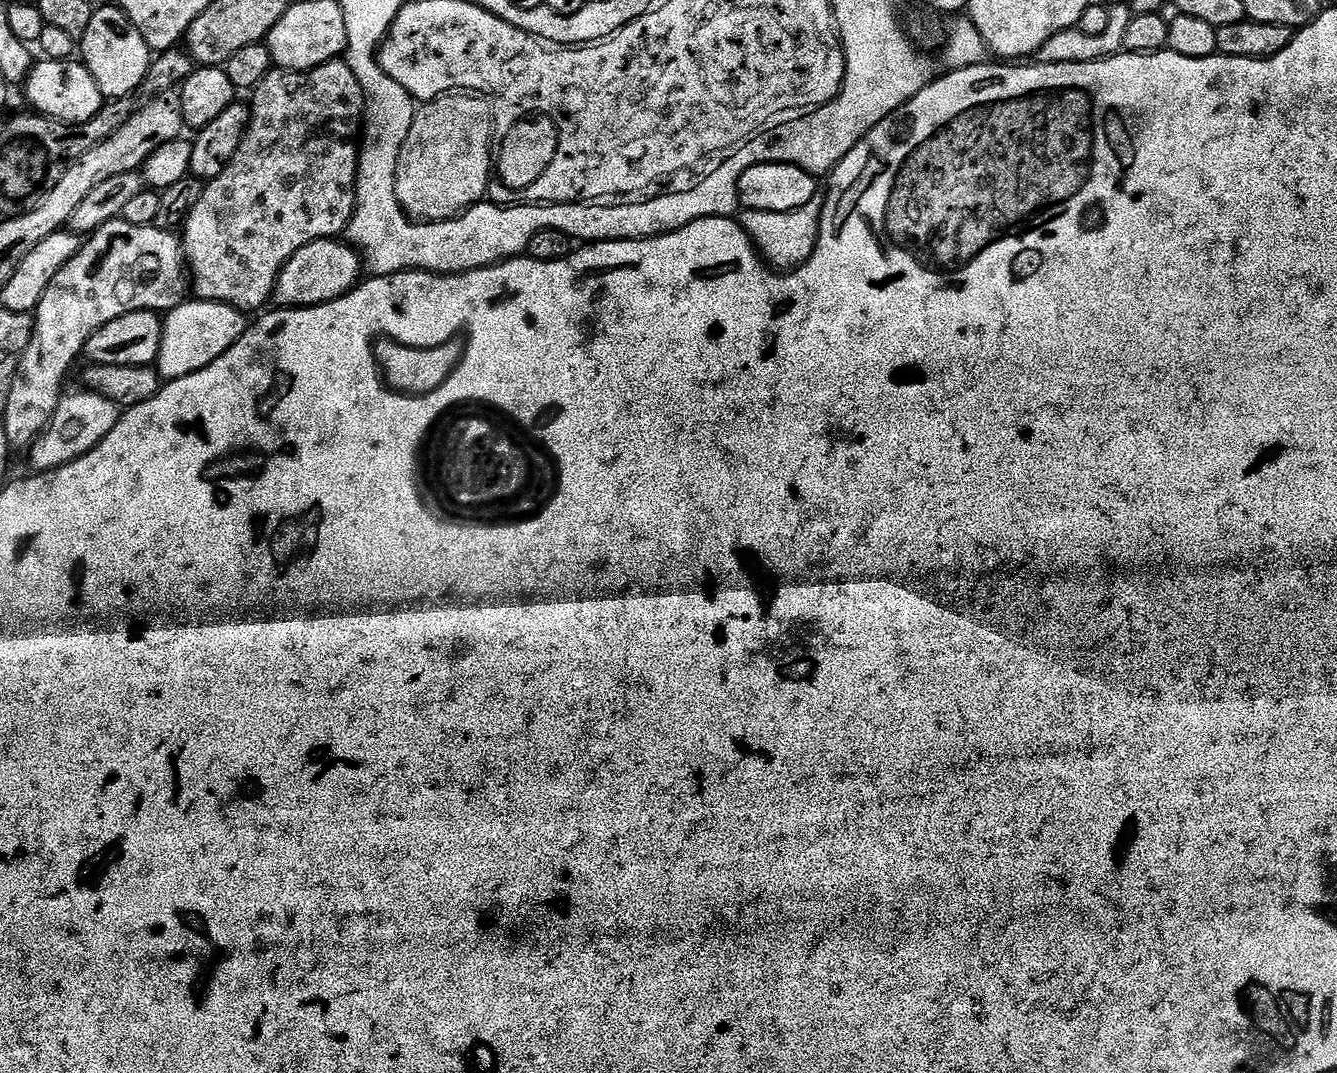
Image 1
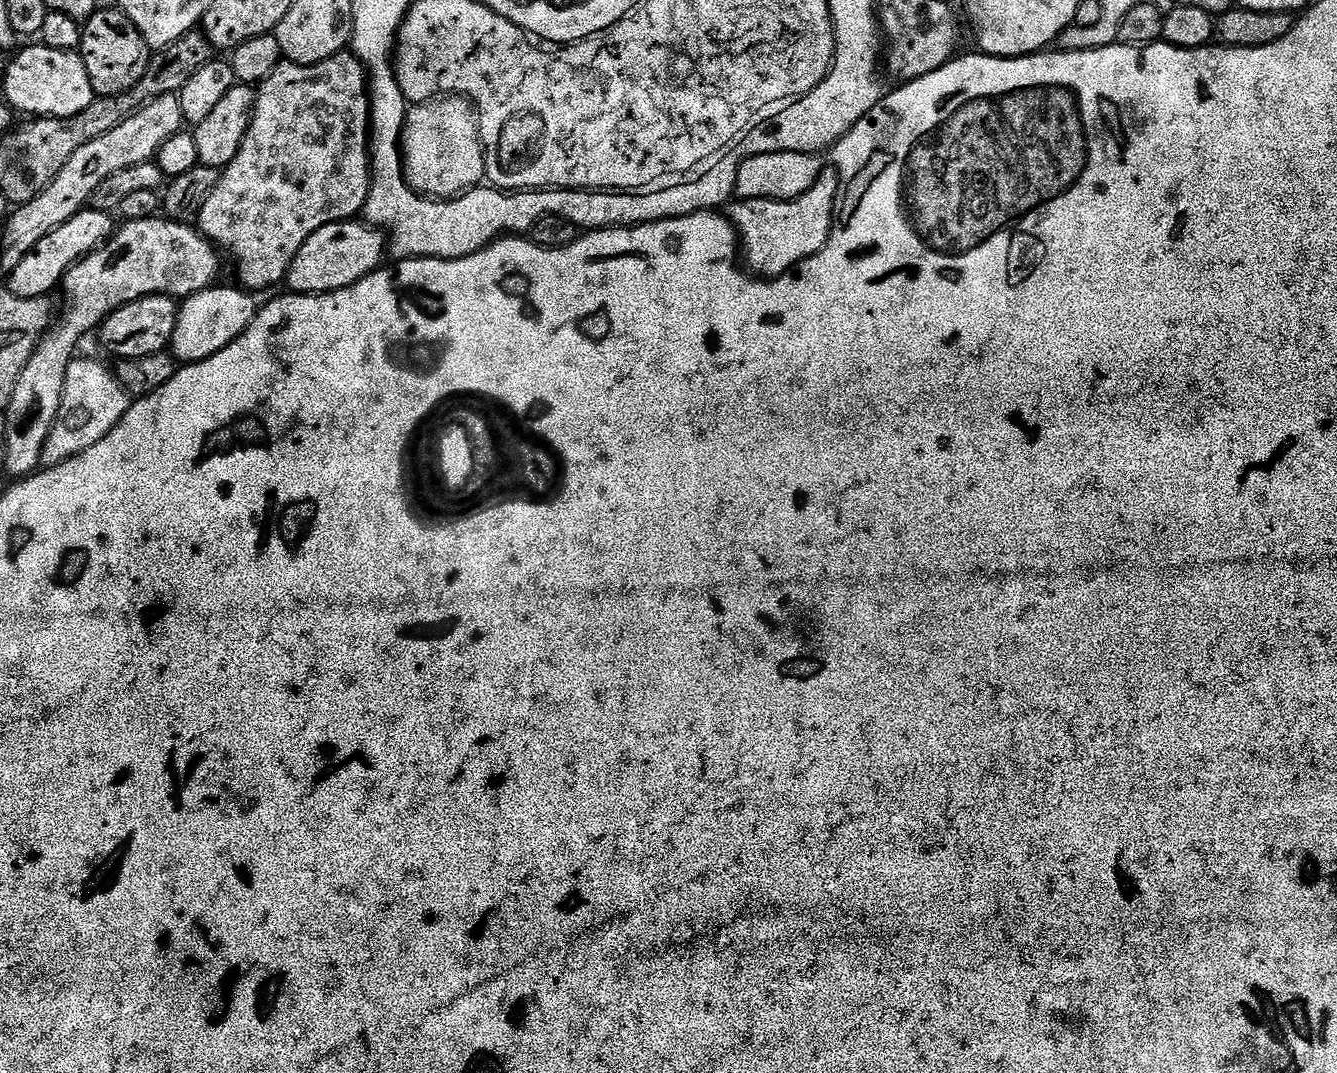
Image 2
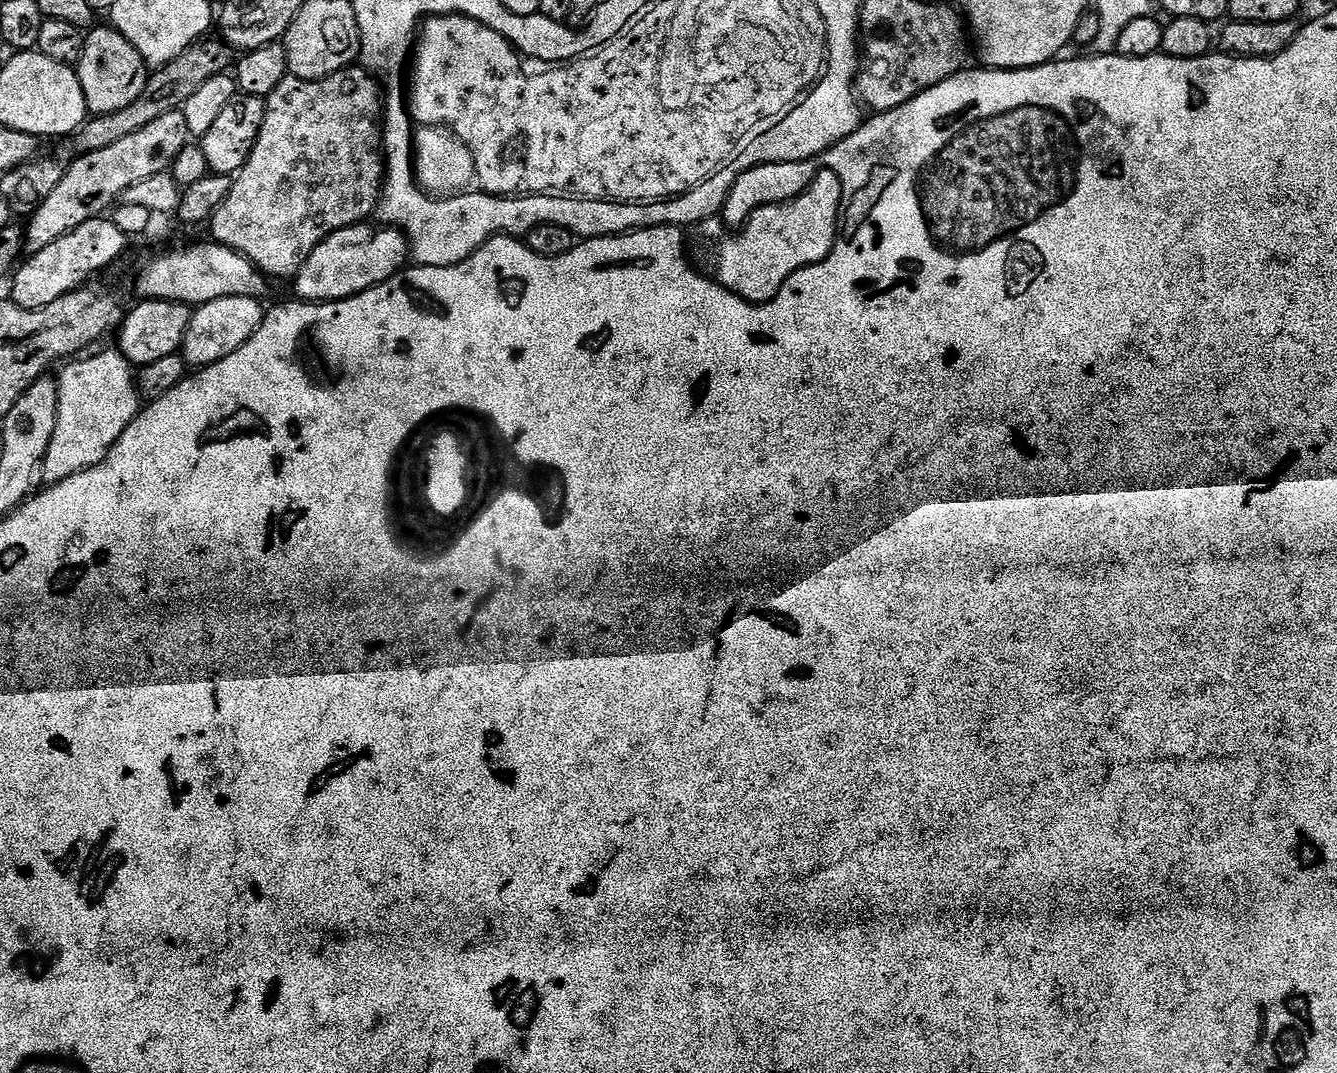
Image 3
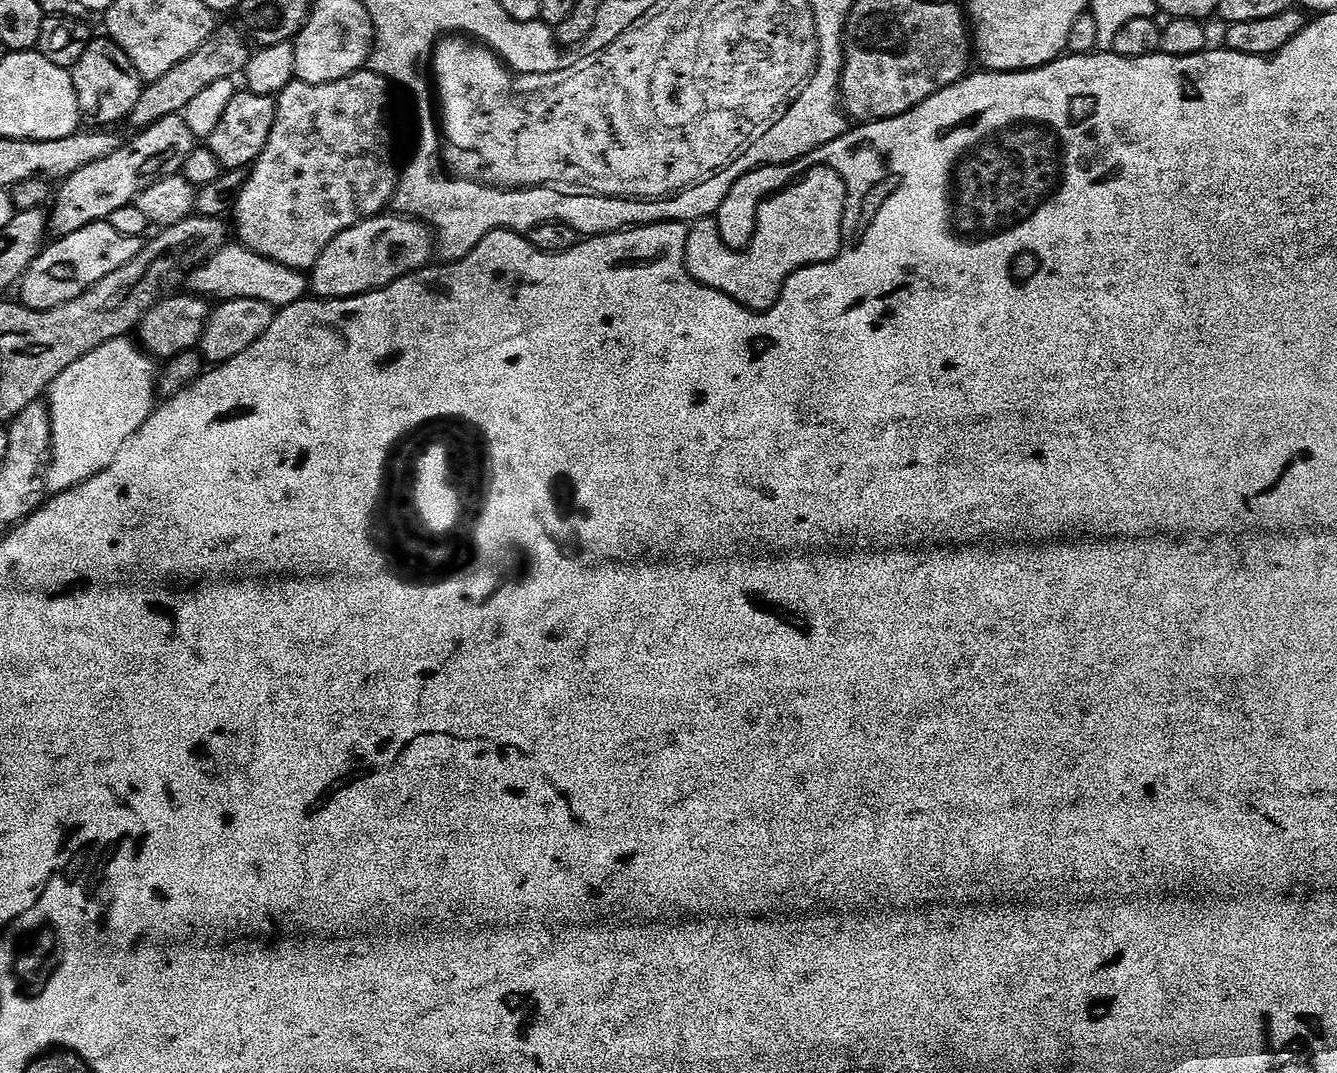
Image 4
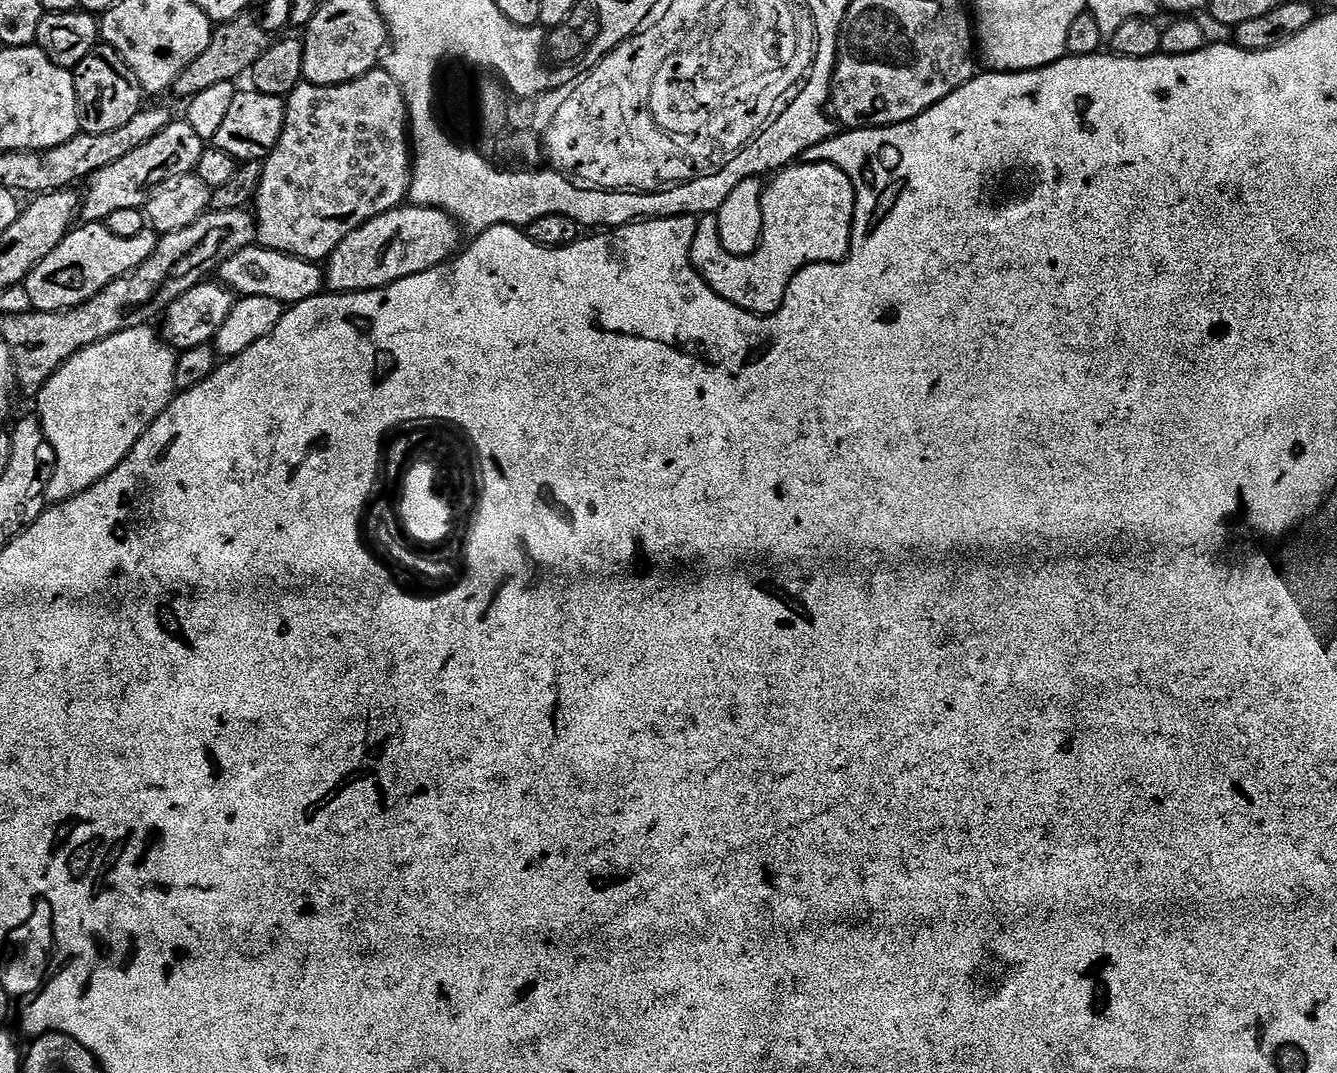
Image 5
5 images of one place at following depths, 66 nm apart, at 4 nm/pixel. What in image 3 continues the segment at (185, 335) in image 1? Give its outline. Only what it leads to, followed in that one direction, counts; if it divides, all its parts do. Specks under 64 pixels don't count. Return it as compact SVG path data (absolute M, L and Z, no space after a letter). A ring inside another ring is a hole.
M249 296L218 298L214 302L199 305L193 311L192 321L186 330L182 349L185 362L193 369L199 370L234 354L234 350L245 344L263 322L266 308L262 305L260 300Z

